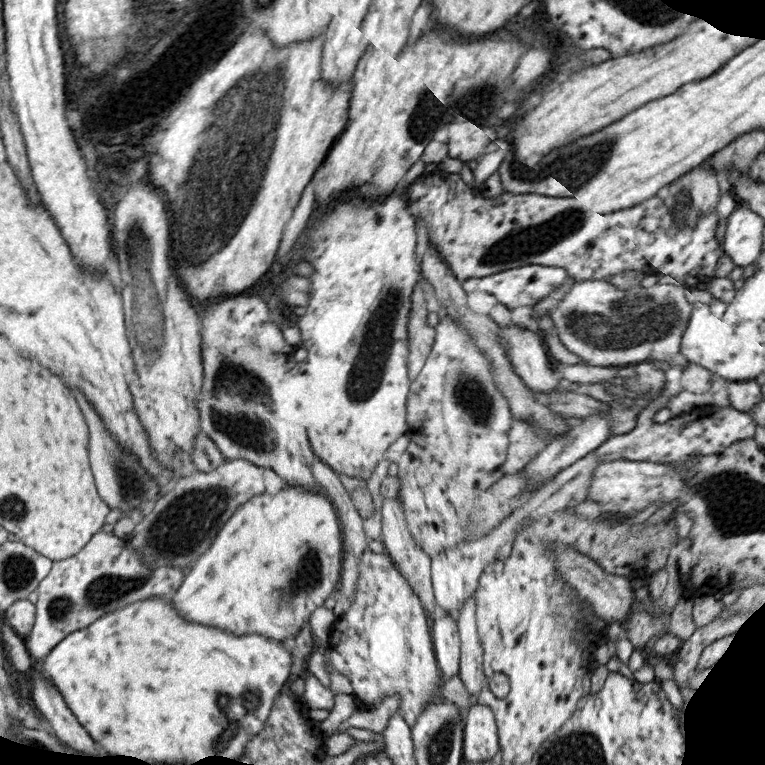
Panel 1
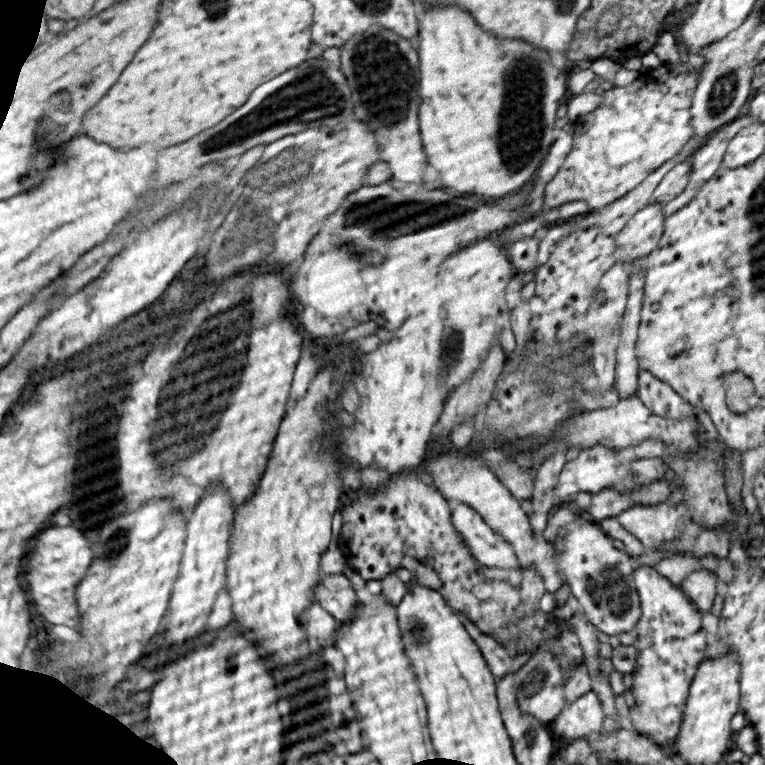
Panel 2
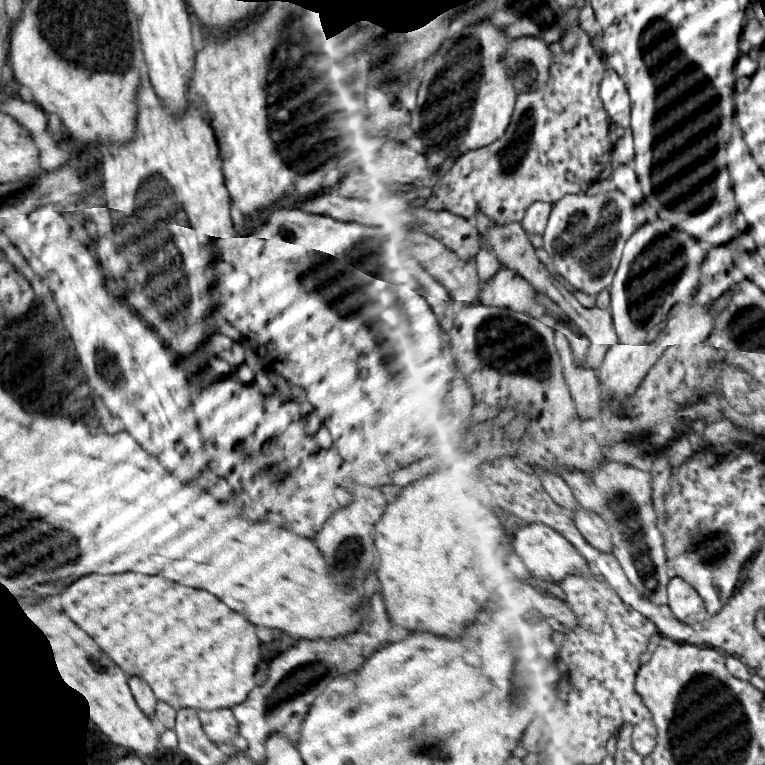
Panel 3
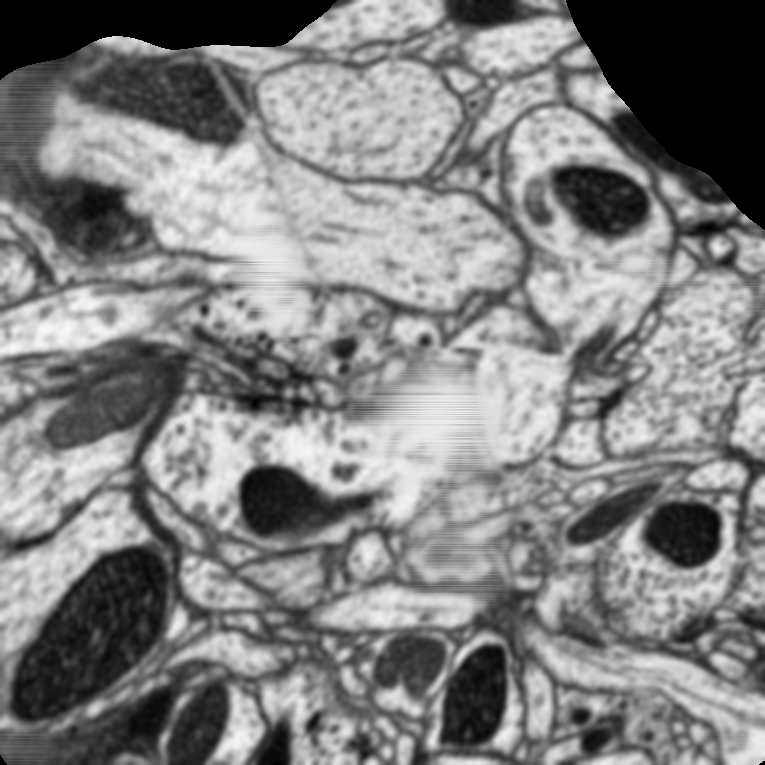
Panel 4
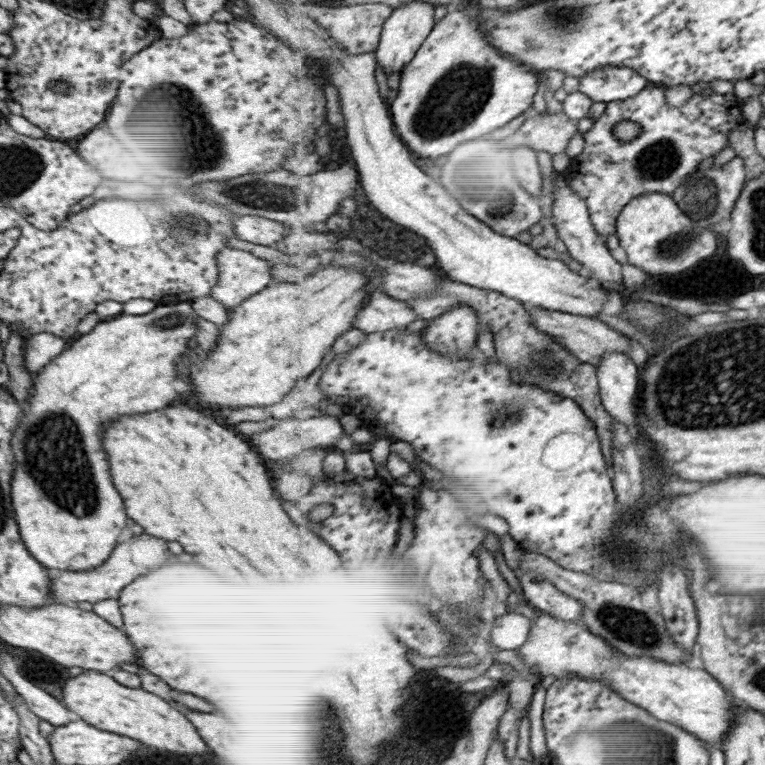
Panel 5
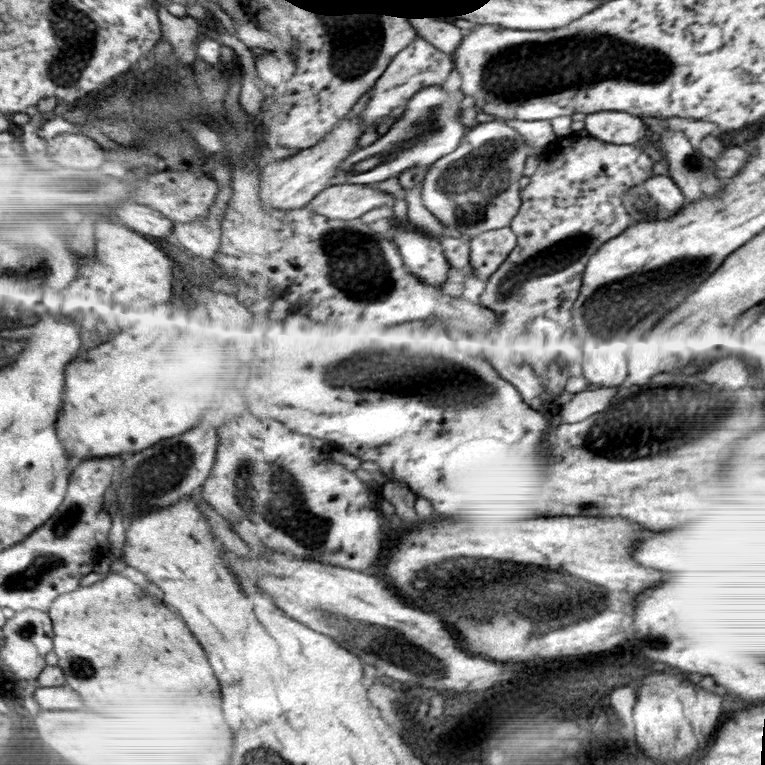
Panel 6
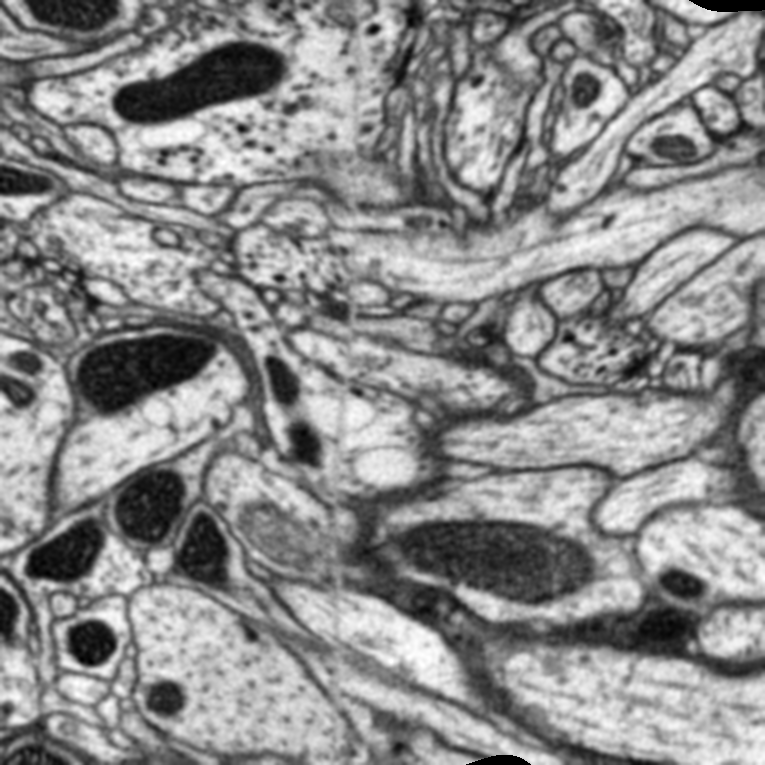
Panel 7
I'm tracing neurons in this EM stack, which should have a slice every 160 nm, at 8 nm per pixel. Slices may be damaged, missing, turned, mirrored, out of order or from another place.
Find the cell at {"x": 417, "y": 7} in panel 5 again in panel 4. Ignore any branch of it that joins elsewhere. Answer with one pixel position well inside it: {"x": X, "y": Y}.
{"x": 536, "y": 690}

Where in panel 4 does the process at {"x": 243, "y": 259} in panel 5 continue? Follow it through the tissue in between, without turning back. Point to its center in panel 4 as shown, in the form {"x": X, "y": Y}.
{"x": 580, "y": 443}

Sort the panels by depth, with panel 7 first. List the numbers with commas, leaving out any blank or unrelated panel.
7, 2, 1, 6, 3, 4, 5

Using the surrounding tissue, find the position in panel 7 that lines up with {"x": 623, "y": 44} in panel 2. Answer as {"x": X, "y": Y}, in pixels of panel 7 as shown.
{"x": 53, "y": 294}

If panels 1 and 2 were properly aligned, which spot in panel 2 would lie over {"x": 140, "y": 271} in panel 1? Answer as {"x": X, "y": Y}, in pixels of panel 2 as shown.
{"x": 193, "y": 288}

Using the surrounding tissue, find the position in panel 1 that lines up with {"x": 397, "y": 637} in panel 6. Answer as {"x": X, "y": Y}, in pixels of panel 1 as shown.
{"x": 146, "y": 233}

